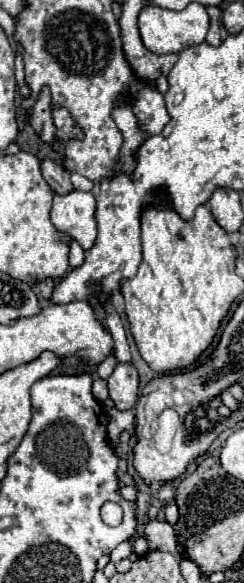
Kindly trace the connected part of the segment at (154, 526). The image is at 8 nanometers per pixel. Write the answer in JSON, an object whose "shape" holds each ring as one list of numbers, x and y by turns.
{"shape":[[150,520,144,528,144,538,148,542,148,550,162,550,162,552,176,552,174,542,174,528,168,522]]}

